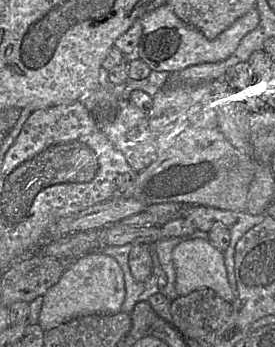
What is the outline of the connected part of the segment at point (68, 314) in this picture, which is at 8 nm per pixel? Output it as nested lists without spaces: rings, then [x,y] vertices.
[[[90,251],[70,262],[60,279],[43,296],[38,325],[46,331],[76,317],[121,312],[125,299],[123,272],[117,261],[100,251]]]

